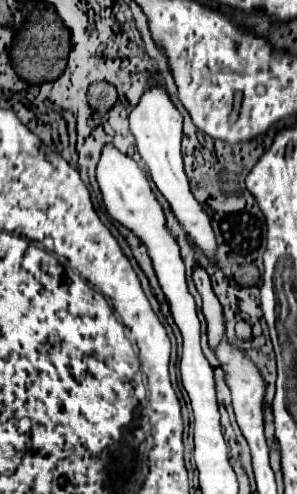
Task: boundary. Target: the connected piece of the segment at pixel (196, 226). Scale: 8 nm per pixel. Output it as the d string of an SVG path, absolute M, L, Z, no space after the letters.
M155 78L147 82L143 96L139 98L137 106L129 114L129 122L131 122L131 132L135 136L137 150L141 154L145 168L151 172L153 182L157 184L161 194L171 204L171 210L177 216L177 220L183 224L185 232L195 240L199 252L203 252L205 256L209 256L215 262L217 244L215 244L215 234L213 234L209 216L205 214L203 206L193 198L193 194L189 190L187 176L183 172L183 158L181 158L181 136L183 136L181 124L183 124L183 118L181 118L179 110L175 108L167 88L163 84L159 84Z

